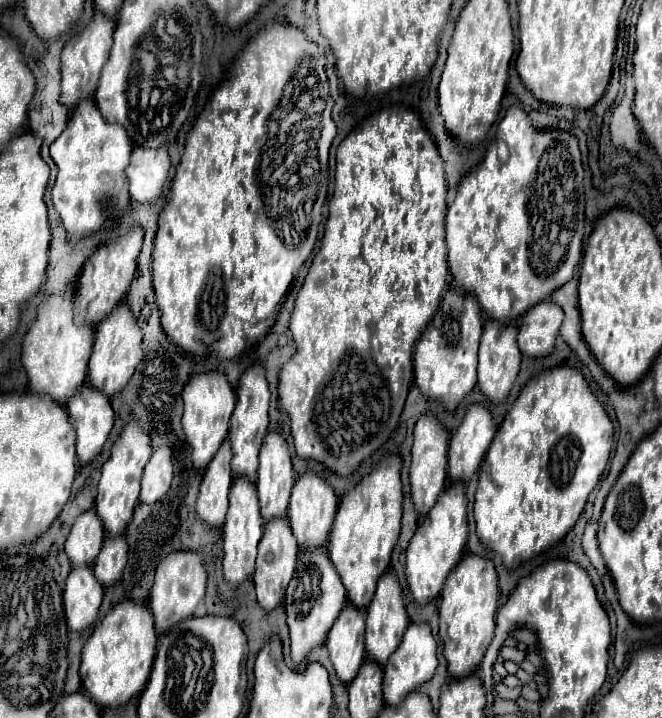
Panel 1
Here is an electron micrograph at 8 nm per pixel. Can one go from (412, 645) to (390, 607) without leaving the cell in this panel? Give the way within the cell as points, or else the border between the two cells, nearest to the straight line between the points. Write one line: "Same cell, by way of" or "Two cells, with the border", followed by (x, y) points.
Two cells, with the border (382, 667), (385, 665), (385, 662), (388, 662), (392, 653), (396, 652), (398, 645), (403, 640), (405, 630), (411, 622)

